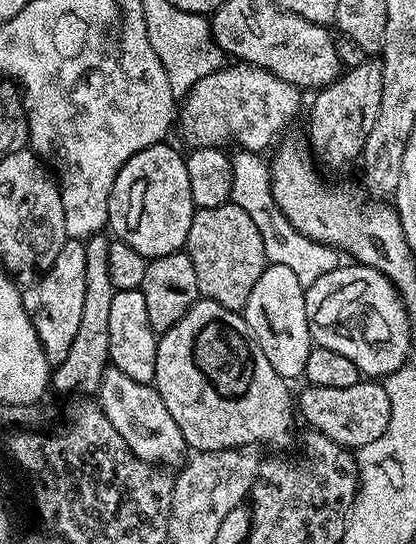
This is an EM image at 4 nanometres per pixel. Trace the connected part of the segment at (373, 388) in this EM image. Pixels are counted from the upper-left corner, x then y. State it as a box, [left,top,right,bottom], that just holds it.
[296,382,392,450]

